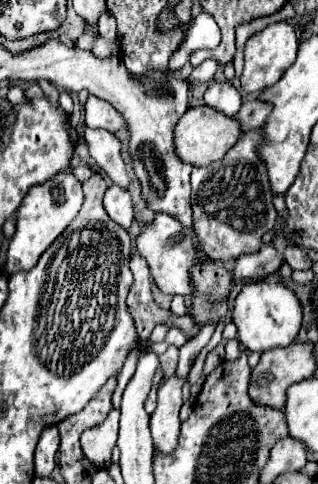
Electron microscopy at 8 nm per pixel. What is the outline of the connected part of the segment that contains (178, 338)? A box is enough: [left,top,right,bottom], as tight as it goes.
[150,327,186,355]

